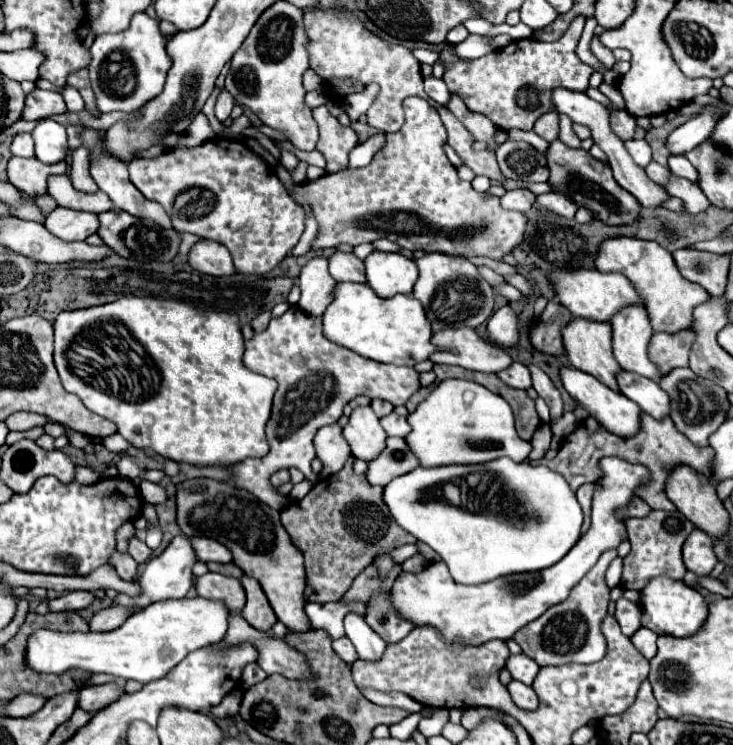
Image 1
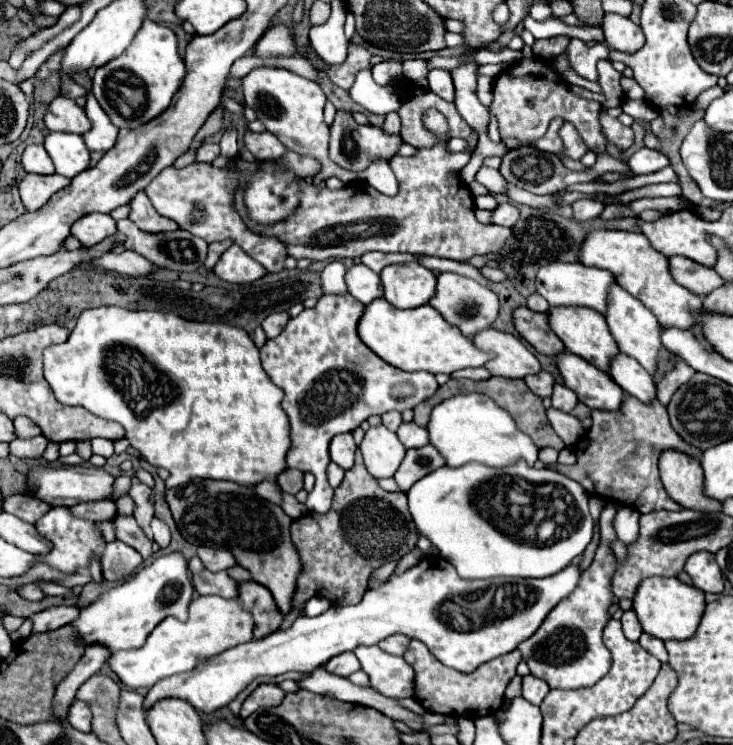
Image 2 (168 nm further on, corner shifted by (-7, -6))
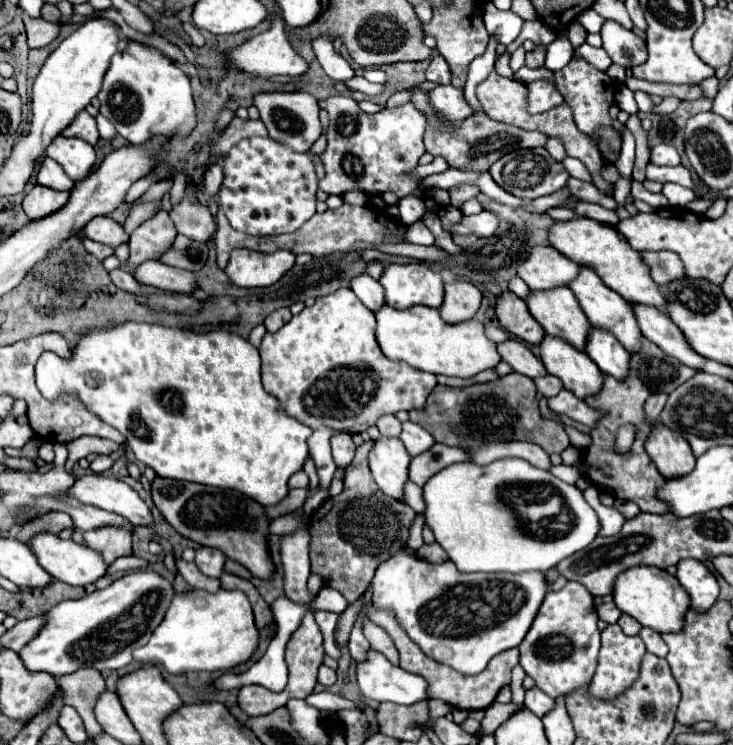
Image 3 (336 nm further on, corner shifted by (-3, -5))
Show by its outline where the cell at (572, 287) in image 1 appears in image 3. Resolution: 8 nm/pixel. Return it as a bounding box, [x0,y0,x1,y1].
[518,247,580,291]

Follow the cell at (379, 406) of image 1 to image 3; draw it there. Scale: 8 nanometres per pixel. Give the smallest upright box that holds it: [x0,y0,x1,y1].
[376,415,402,437]

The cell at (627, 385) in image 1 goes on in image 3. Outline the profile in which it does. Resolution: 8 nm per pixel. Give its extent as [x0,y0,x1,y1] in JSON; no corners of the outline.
[586,331,630,381]

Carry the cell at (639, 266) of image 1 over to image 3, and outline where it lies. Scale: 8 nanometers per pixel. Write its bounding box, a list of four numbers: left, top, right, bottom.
[550,217,668,311]

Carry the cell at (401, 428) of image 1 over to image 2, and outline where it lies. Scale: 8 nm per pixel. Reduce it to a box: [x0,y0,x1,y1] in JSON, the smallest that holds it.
[398,422,430,448]

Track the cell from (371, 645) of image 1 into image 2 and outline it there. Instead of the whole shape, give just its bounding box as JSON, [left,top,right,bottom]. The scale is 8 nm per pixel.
[354,646,414,698]

